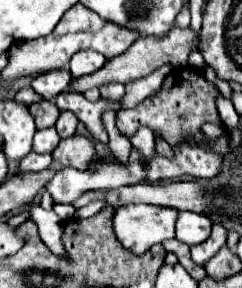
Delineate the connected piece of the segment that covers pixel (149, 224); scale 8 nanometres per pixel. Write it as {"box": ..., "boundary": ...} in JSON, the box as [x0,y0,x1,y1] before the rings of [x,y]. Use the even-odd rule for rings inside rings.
{"box":[115,204,175,256],"boundary":[[[127,204],[115,210],[115,236],[135,256],[143,256],[153,244],[175,238],[175,208],[151,204]]]}

